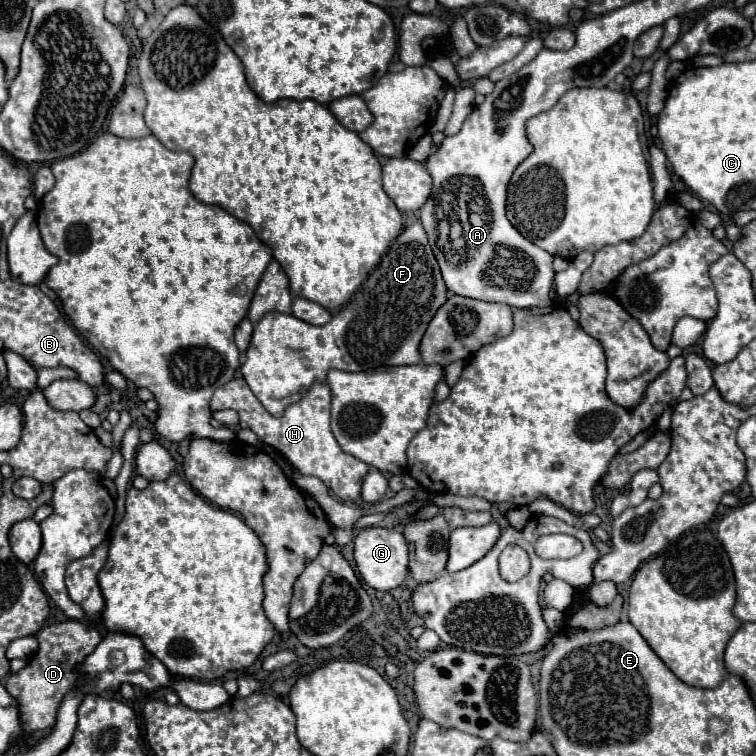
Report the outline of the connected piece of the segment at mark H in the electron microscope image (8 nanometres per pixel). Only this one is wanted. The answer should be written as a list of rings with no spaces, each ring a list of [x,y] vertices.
[[[234,378],[214,392],[210,410],[236,410],[240,414],[240,428],[250,428],[264,444],[276,448],[302,474],[320,478],[328,486],[328,490],[332,490],[342,502],[352,502],[360,496],[362,480],[368,474],[368,466],[362,460],[356,460],[354,456],[342,452],[342,448],[336,444],[336,438],[330,432],[330,398],[332,396],[328,384],[316,382],[302,396],[302,400],[290,404],[282,416],[270,416],[270,412],[256,400],[248,384],[244,384],[244,378]]]

